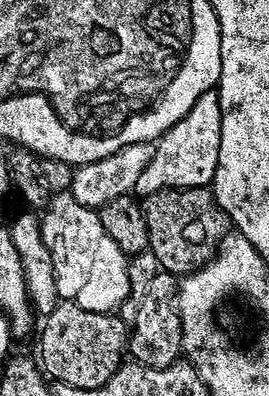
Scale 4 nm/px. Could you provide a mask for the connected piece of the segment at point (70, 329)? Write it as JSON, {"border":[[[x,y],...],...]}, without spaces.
{"border":[[[63,299],[55,306],[41,333],[39,359],[44,372],[55,379],[63,376],[106,379],[112,376],[122,364],[121,355],[124,356],[128,346],[129,327],[126,320],[115,313],[87,311],[79,307],[75,300]]]}

